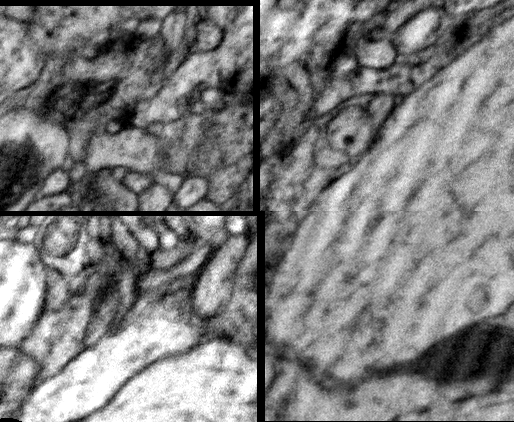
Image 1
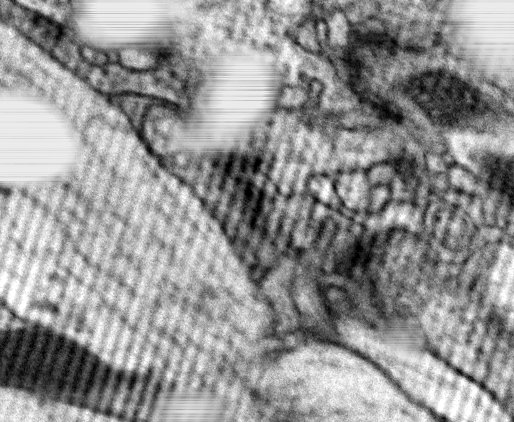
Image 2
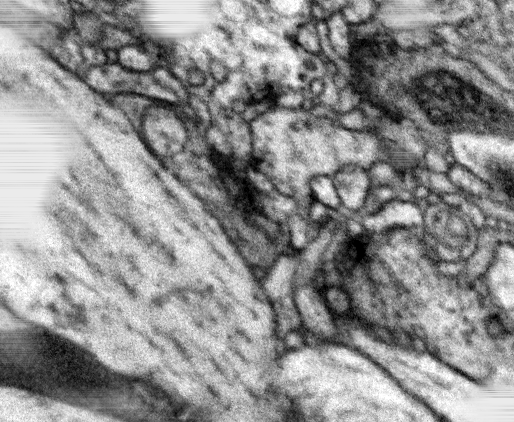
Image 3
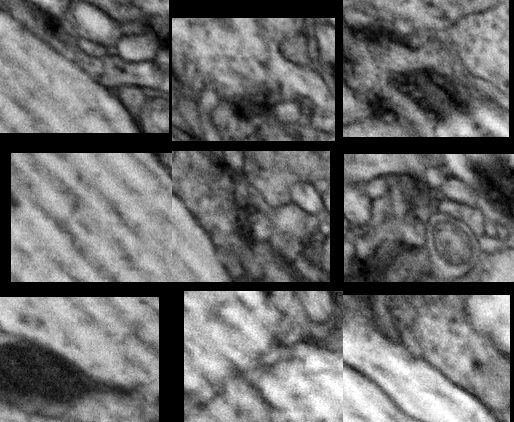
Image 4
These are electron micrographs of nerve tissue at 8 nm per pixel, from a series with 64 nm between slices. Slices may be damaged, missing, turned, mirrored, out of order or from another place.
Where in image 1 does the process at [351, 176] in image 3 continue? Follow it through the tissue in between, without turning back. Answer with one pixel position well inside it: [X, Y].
[154, 199]

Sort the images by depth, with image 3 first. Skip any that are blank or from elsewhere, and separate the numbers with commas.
3, 2, 4, 1

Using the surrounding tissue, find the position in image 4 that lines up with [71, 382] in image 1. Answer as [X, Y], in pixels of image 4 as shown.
[437, 391]

